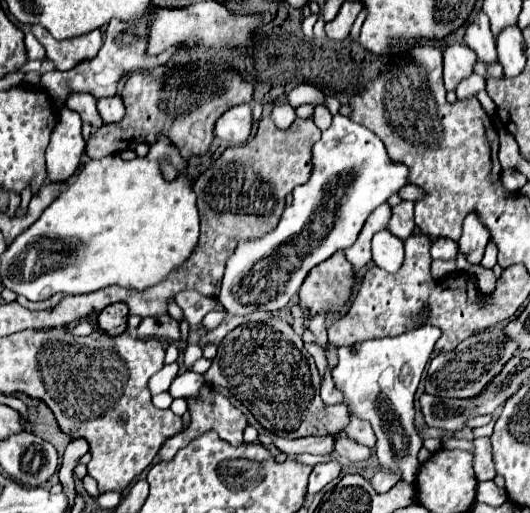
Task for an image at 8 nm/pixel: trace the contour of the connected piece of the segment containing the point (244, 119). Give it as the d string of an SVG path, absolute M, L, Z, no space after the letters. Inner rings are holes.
M243 103L225 111L217 119L215 135L229 145L243 145L251 135L251 107Z

